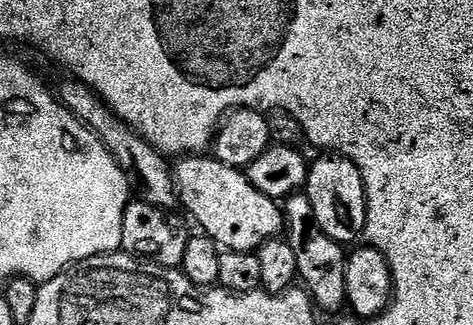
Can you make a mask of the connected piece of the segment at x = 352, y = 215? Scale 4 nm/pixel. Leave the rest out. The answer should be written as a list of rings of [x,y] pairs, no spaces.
[[[324,153],[319,156],[321,159],[312,159],[308,169],[308,186],[306,194],[310,205],[314,209],[314,217],[326,233],[334,241],[351,245],[357,238],[358,240],[364,234],[366,225],[366,189],[364,188],[364,178],[354,165],[345,155],[335,153]]]

